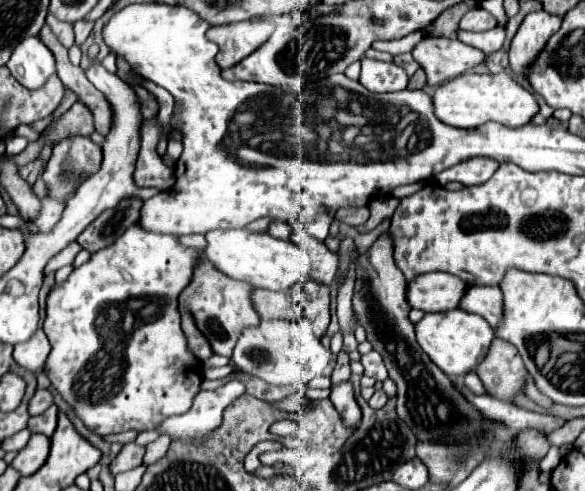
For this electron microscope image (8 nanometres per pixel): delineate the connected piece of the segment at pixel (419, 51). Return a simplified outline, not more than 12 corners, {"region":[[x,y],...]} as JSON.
{"region":[[426,35],[412,57],[426,85],[480,65],[486,55],[462,41]]}

